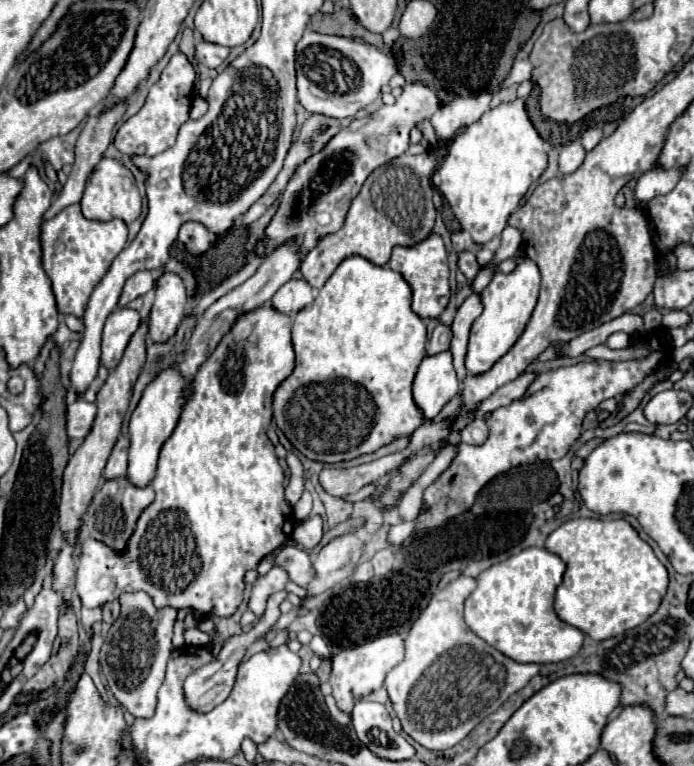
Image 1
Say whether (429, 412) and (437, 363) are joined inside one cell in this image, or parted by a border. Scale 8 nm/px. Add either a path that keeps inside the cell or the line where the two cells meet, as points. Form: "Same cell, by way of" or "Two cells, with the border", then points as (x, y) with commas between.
Same cell, by way of (433, 387)

